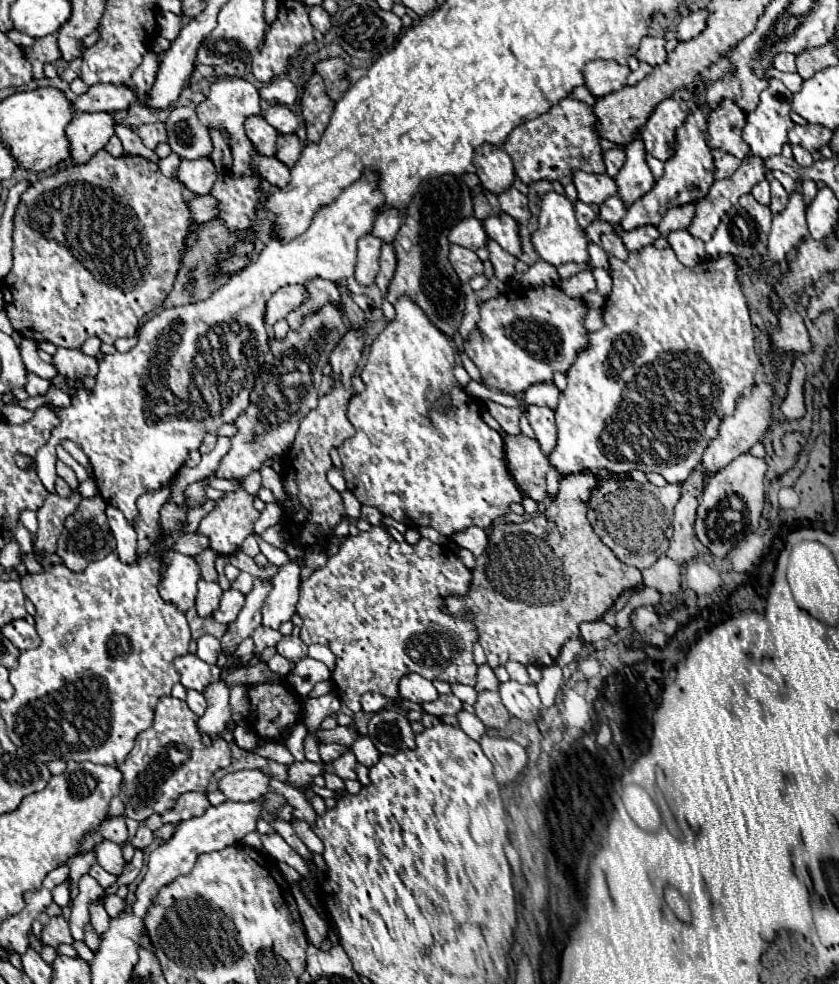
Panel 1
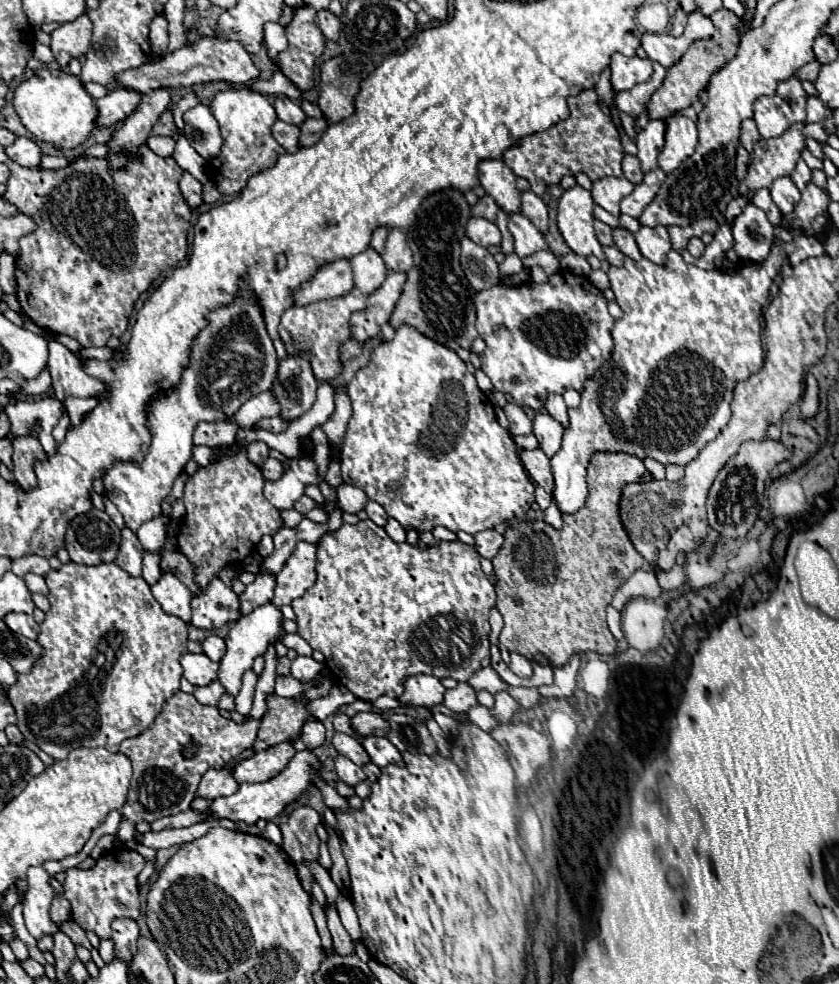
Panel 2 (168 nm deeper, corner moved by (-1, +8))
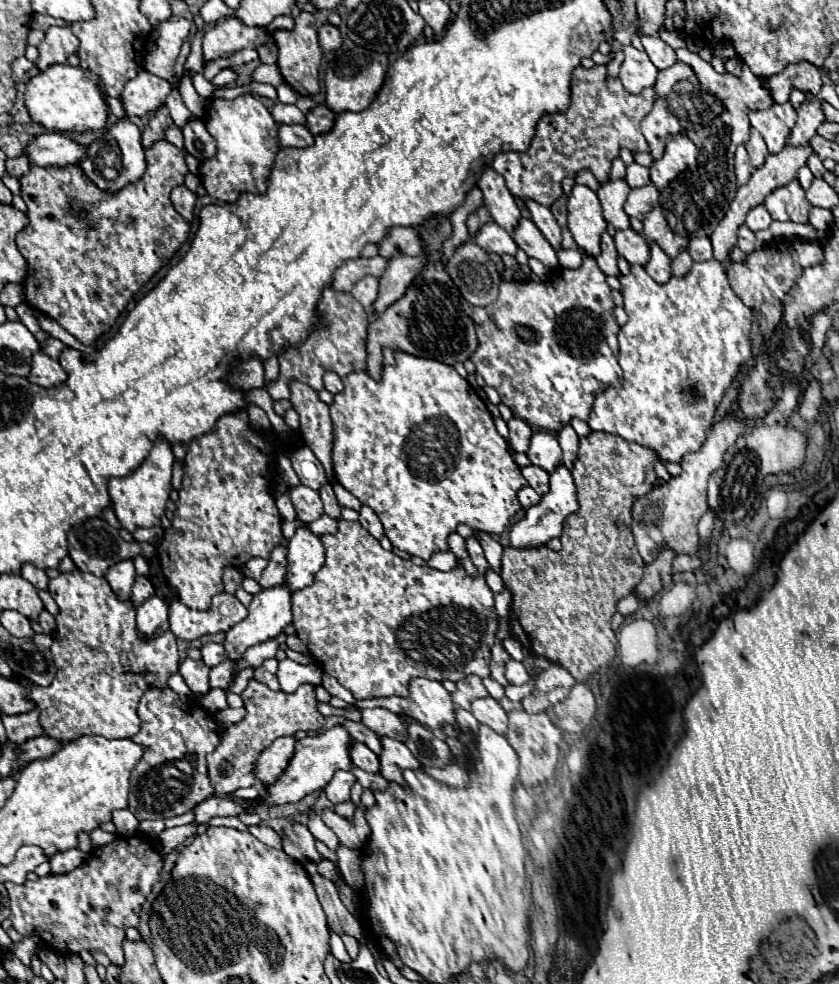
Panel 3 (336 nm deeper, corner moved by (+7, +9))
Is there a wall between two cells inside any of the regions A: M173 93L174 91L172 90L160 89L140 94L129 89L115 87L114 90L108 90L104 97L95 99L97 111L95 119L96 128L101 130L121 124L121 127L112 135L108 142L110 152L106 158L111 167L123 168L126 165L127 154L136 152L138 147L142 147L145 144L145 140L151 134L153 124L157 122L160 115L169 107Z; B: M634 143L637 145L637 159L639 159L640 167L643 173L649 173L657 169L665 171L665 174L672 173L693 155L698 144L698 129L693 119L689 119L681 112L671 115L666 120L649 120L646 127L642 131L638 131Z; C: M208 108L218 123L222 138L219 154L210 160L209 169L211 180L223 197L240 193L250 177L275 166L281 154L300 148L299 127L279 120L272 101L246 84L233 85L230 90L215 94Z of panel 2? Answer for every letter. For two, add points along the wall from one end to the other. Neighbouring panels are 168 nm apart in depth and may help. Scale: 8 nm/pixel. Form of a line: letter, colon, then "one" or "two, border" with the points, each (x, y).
A: two, border (141, 94), (135, 108), (120, 123)
B: two, border (665, 120), (663, 144), (657, 155), (658, 165)
C: two, border (278, 118), (272, 123), (270, 133), (286, 151)

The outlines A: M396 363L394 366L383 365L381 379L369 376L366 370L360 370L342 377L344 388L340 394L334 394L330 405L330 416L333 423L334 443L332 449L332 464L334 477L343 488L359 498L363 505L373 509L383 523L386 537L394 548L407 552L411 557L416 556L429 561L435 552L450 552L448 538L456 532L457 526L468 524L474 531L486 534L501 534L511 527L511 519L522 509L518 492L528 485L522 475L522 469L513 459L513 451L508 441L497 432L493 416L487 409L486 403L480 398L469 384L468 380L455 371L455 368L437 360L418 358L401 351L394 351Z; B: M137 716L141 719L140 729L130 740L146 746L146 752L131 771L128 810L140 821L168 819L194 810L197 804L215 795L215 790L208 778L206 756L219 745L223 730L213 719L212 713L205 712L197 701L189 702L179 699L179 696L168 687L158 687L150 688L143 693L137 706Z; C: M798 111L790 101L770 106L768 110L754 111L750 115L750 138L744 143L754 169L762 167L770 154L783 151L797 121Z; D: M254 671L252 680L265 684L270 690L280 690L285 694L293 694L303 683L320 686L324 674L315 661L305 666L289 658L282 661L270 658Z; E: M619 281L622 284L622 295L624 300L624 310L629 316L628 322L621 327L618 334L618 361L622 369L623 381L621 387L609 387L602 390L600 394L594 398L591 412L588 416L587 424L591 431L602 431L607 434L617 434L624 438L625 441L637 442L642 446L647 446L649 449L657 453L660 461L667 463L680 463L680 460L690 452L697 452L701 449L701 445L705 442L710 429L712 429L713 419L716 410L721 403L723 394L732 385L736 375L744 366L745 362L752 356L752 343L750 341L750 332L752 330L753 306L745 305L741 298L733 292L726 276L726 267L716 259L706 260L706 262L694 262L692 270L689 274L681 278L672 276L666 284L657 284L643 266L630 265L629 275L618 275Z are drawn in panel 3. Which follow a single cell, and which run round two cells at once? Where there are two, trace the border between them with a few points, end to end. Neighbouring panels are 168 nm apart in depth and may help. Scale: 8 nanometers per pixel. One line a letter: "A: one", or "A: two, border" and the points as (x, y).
A: one
B: one
C: two, border (752, 129), (760, 135), (770, 153)
D: two, border (278, 661), (275, 674), (279, 689)
E: one

